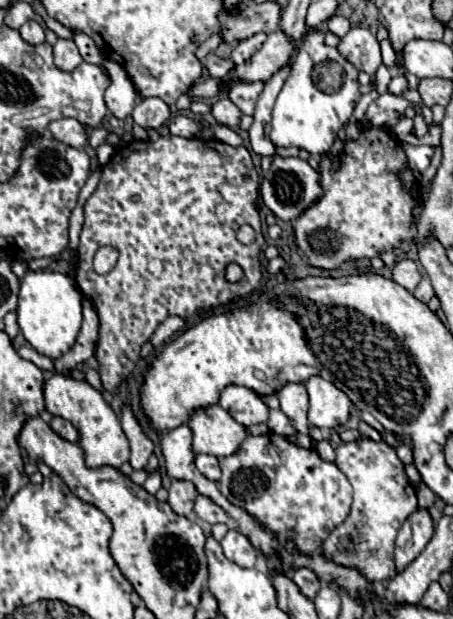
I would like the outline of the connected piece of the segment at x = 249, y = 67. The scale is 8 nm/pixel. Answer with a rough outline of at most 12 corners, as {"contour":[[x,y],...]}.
{"contour":[[270,33],[244,65],[220,79],[236,83],[268,81],[294,49],[284,33]]}

